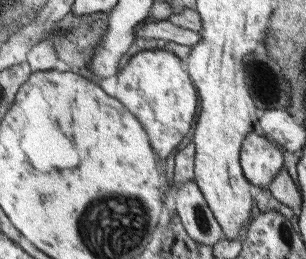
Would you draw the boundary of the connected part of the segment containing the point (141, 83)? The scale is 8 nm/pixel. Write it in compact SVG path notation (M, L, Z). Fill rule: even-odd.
M141 50L131 56L125 66L116 73L117 84L113 97L121 101L138 121L142 123L147 137L150 138L151 149L159 160L163 160L173 147L188 137L187 131L197 118L197 101L195 89L181 69L179 59L172 52L165 50Z

